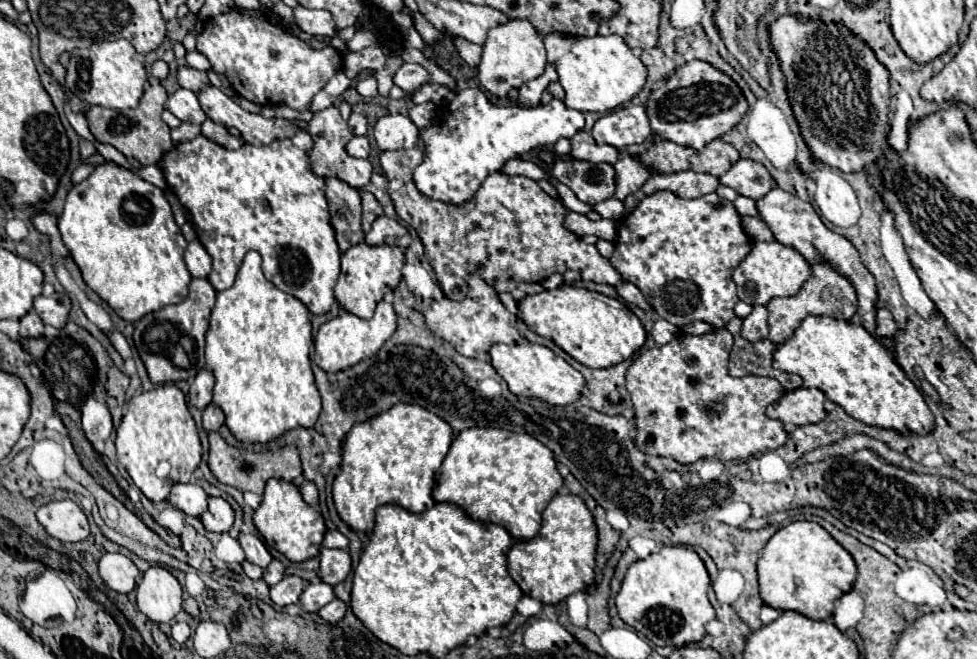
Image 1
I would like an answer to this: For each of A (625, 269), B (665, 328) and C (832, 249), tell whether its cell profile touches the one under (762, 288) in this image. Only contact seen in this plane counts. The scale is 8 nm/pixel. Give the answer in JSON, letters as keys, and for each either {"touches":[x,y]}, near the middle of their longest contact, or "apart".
{"A":{"touches":[735,268]},"B":"apart","C":{"touches":[793,249]}}

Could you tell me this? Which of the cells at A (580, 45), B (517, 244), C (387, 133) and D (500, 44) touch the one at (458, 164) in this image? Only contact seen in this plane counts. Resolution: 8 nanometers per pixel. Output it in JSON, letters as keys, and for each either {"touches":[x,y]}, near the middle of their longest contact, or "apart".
{"A":{"touches":[570,107]},"B":{"touches":[436,199]},"C":{"touches":[419,137]},"D":{"touches":[484,90]}}

